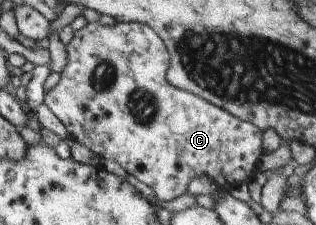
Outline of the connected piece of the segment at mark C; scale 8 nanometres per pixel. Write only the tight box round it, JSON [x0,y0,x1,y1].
[43,22,263,201]

